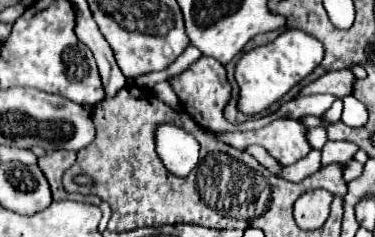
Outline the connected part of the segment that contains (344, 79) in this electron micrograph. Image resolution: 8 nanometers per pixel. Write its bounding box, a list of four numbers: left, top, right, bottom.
[301,70,353,98]

